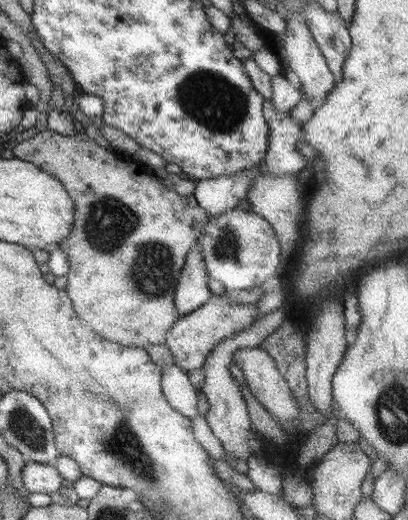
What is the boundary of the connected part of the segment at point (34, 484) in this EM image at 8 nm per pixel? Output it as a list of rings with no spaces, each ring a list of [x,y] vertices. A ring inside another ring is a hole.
[[[35,461],[26,462],[21,478],[28,494],[47,493],[50,496],[63,486],[64,481],[55,467]]]

